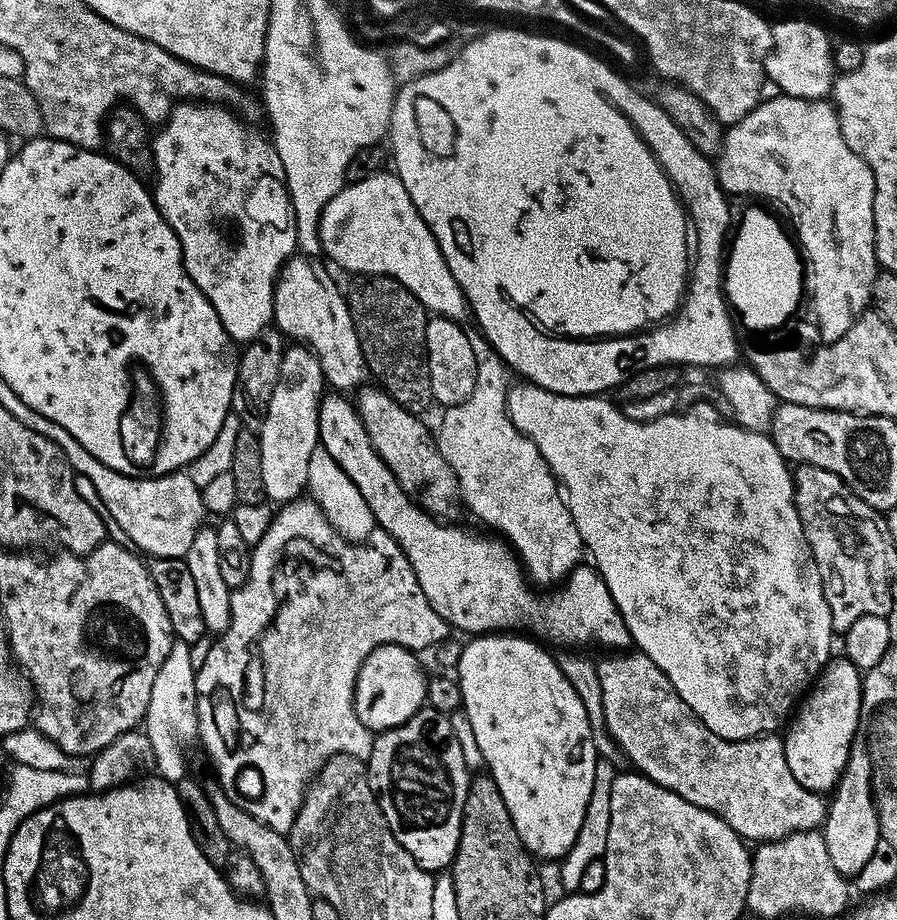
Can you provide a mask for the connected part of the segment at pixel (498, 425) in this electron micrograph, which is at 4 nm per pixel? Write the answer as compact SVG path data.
M468 326L464 328L466 338L470 338L470 346L474 350L474 358L476 359L476 365L478 366L478 378L476 379L476 385L474 386L474 394L470 394L470 398L466 398L466 402L462 402L458 406L453 408L443 409L442 415L444 417L440 420L440 436L438 432L438 447L442 458L446 458L446 462L454 470L454 474L458 478L460 483L460 495L463 503L468 504L476 511L476 516L480 520L485 520L492 529L495 530L507 543L510 545L513 552L520 558L520 563L531 583L539 586L539 584L552 584L548 586L556 586L561 582L568 579L568 573L572 572L581 563L580 560L585 559L586 549L582 538L578 534L578 526L574 522L574 518L570 514L565 497L562 495L562 489L555 476L552 475L550 466L546 462L546 458L542 458L542 454L538 450L538 446L534 446L534 442L530 442L526 437L512 425L510 418L508 417L508 390L510 387L510 379L508 380L509 373L506 371L506 365L501 360L499 354L497 354L484 338L484 333L480 331L479 327Z

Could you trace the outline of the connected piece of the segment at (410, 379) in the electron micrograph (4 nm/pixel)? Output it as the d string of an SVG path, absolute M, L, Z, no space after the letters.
M369 275L367 279L346 296L367 371L376 375L375 383L388 392L394 402L406 410L424 414L434 404L428 357L424 355L424 331L429 313L420 299L394 278Z

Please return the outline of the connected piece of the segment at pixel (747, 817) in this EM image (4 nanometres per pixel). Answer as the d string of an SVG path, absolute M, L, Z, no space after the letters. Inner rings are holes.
M624 650L619 654L608 654L604 661L596 664L596 673L598 674L598 682L602 682L602 706L604 710L604 727L607 735L613 744L620 749L623 759L629 760L631 767L639 772L641 776L650 778L658 786L662 786L666 790L670 790L674 794L678 794L682 798L686 798L686 802L690 802L699 808L710 810L716 816L722 817L725 822L734 829L741 827L740 823L744 820L744 828L742 827L742 835L748 842L763 842L766 840L780 840L784 836L790 835L792 832L806 832L812 829L819 829L825 822L826 800L821 793L812 792L808 788L803 788L798 782L798 778L794 778L794 774L790 774L790 766L786 766L786 754L784 753L784 742L779 735L765 734L763 736L754 736L750 740L727 740L726 738L718 738L718 734L714 734L714 730L710 730L696 715L690 710L690 706L686 706L686 702L682 702L682 698L678 698L678 690L674 690L674 686L670 686L670 678L666 678L666 674L662 674L662 670L658 670L658 666L654 666L654 662L650 662L650 658L646 658L646 654L639 650Z

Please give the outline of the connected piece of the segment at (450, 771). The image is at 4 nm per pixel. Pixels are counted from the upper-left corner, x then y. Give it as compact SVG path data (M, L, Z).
M425 706L415 712L404 724L381 732L372 741L372 753L366 762L368 781L376 791L382 814L398 842L427 872L439 874L447 869L456 856L460 831L462 830L462 810L468 793L470 770L462 758L462 746L454 738L452 721L438 710Z

